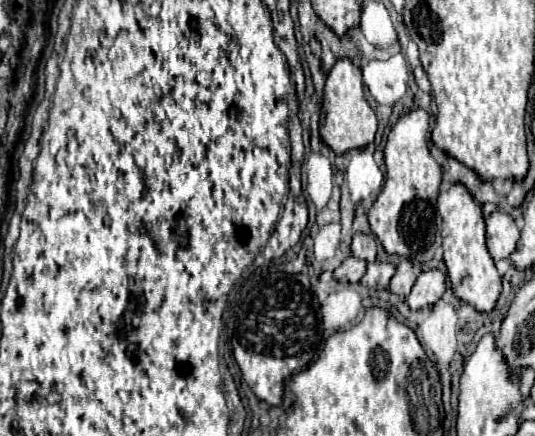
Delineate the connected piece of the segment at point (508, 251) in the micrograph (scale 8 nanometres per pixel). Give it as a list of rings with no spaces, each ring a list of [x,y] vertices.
[[[495,210],[485,220],[485,226],[487,226],[487,232],[485,232],[487,250],[489,250],[491,258],[493,260],[509,258],[515,252],[515,246],[519,240],[519,230],[517,230],[515,220],[509,214]]]

